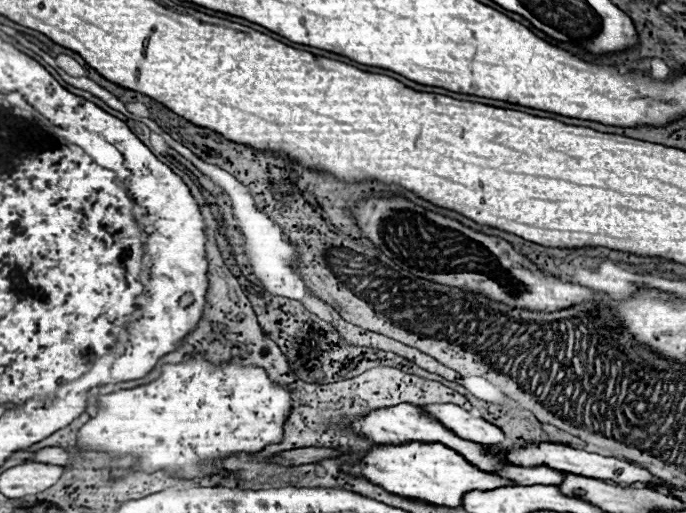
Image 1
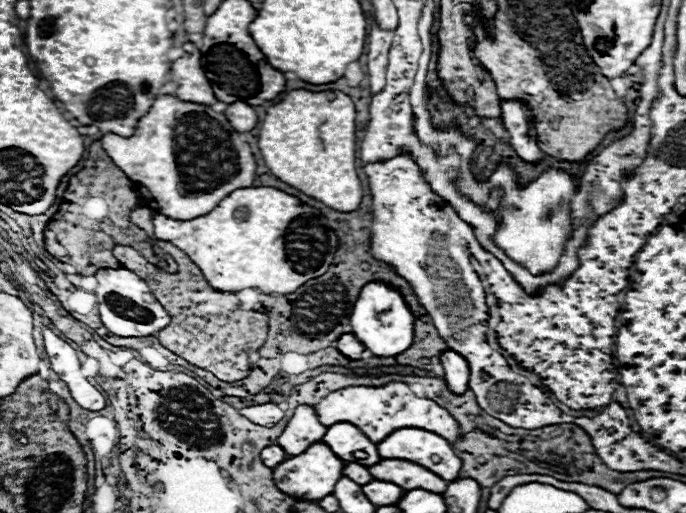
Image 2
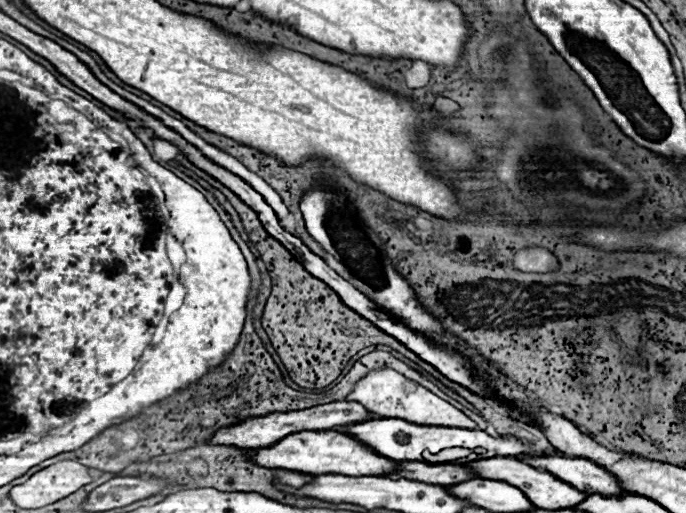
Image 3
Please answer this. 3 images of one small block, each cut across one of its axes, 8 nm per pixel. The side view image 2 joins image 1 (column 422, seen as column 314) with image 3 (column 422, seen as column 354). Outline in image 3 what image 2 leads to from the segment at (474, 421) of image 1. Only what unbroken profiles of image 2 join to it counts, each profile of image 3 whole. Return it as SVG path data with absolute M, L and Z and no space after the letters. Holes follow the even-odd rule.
M378 368L378 370L368 372L366 376L362 376L356 382L354 390L346 396L346 400L362 404L366 410L370 410L372 414L376 414L380 418L402 418L406 422L426 424L426 426L476 428L476 424L466 414L462 414L458 408L454 408L446 400L438 398L436 394L426 390L424 386L408 380L406 376L402 376L400 372L396 372L392 368Z

